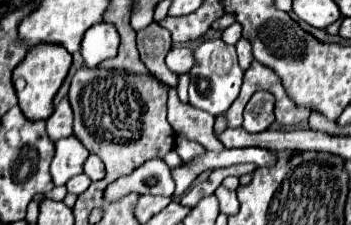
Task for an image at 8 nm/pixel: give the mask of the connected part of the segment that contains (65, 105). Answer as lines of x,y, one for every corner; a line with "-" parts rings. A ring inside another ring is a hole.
61,99
53,115
47,119
47,133
51,141
59,141
63,137
73,135
73,111
67,99

